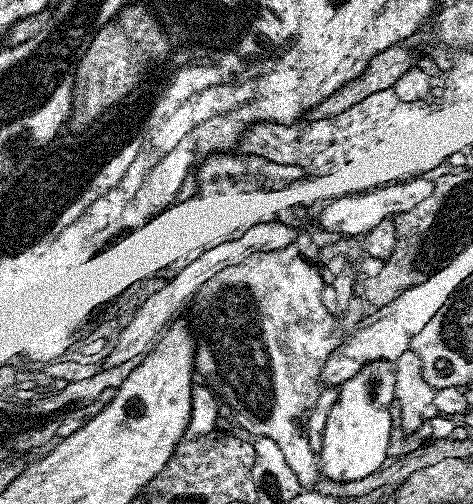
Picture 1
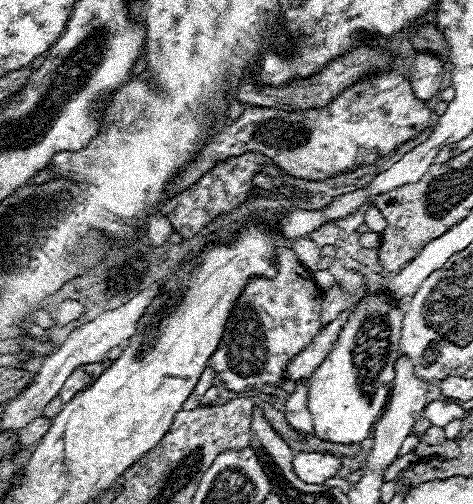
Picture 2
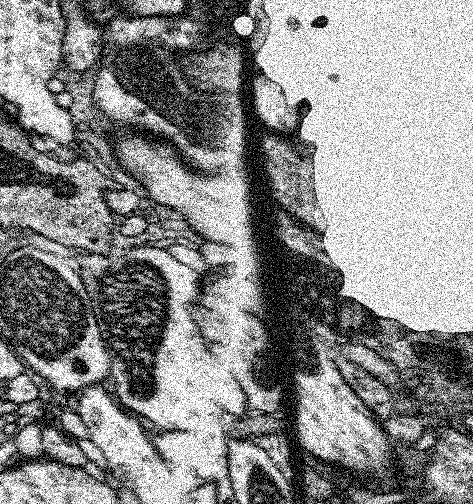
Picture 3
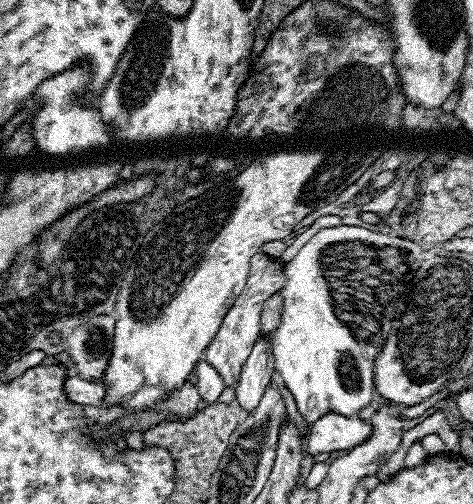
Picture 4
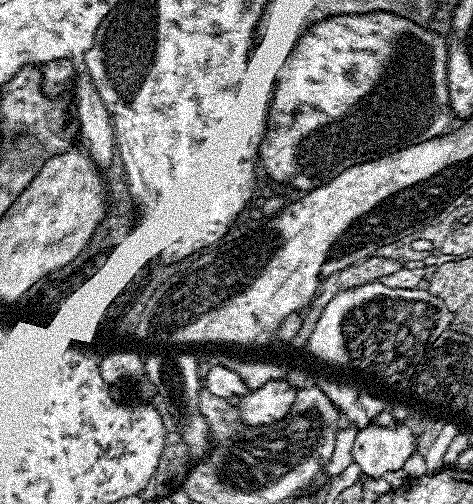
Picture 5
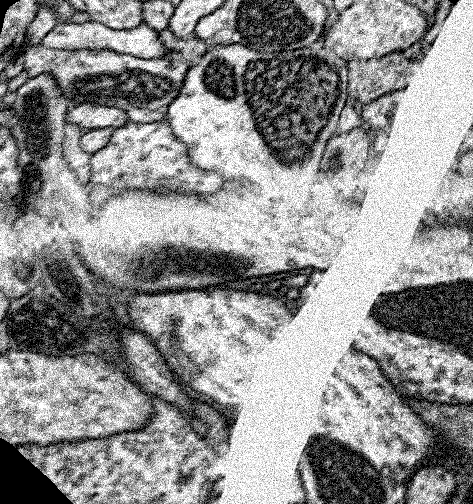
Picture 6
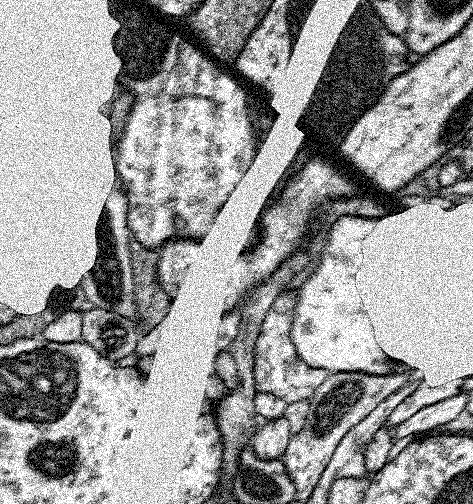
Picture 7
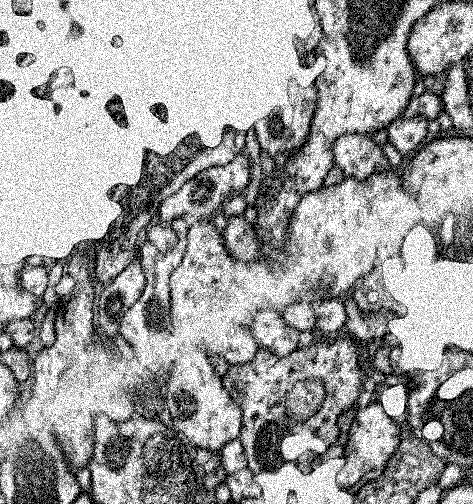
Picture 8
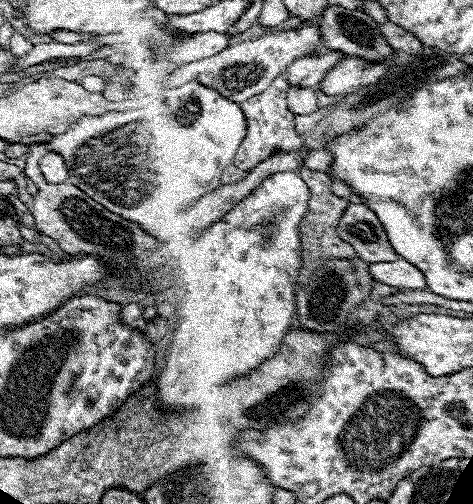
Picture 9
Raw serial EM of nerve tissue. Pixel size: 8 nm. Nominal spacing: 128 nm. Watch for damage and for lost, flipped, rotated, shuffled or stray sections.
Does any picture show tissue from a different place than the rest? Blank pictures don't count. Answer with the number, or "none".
8

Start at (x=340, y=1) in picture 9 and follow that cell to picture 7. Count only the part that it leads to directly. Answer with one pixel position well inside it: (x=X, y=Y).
(x=344, y=401)

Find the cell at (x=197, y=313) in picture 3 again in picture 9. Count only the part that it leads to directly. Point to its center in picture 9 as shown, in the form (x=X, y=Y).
(x=308, y=70)

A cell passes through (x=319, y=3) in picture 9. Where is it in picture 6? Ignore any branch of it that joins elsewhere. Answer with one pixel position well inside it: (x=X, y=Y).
(x=113, y=11)

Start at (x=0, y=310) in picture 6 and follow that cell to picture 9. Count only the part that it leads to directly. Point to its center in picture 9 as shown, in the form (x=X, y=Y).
(x=403, y=274)

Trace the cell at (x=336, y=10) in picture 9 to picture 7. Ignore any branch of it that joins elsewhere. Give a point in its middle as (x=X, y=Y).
(x=264, y=484)

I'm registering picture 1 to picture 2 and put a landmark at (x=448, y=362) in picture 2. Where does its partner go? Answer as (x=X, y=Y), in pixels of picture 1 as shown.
(x=453, y=386)

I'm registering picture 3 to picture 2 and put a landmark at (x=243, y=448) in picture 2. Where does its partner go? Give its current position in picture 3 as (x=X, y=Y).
(x=259, y=463)

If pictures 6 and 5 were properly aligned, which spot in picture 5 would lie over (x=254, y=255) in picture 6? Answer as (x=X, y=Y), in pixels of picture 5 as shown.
(x=275, y=247)

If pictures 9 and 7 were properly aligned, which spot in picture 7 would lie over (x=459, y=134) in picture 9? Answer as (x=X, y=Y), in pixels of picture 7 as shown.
(x=111, y=459)

